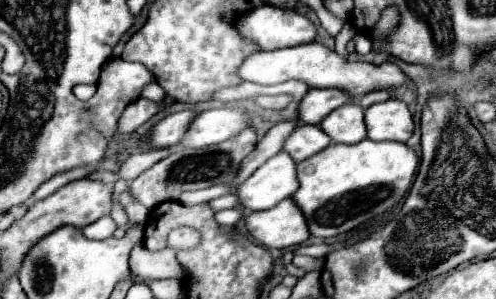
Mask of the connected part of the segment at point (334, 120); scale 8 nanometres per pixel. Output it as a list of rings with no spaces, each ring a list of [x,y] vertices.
[[[347,103],[335,111],[331,111],[319,127],[331,137],[333,143],[353,145],[365,139],[365,123],[363,123],[363,109],[359,105]]]

